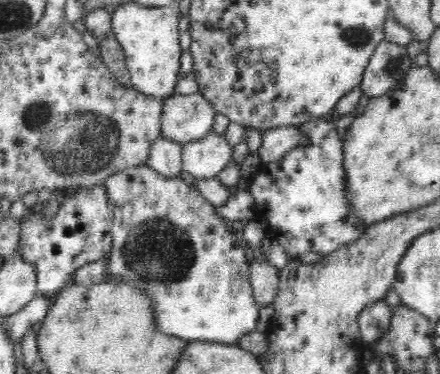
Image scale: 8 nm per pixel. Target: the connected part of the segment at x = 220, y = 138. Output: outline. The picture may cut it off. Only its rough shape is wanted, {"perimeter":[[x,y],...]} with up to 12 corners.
{"perimeter":[[223,134],[182,144],[182,169],[217,177],[232,158]]}

